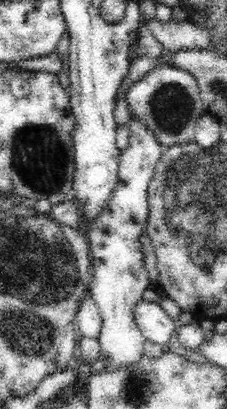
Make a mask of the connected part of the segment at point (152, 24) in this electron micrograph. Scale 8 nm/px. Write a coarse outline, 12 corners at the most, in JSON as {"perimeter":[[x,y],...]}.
{"perimeter":[[188,20],[145,21],[171,52],[211,47],[211,32]]}

